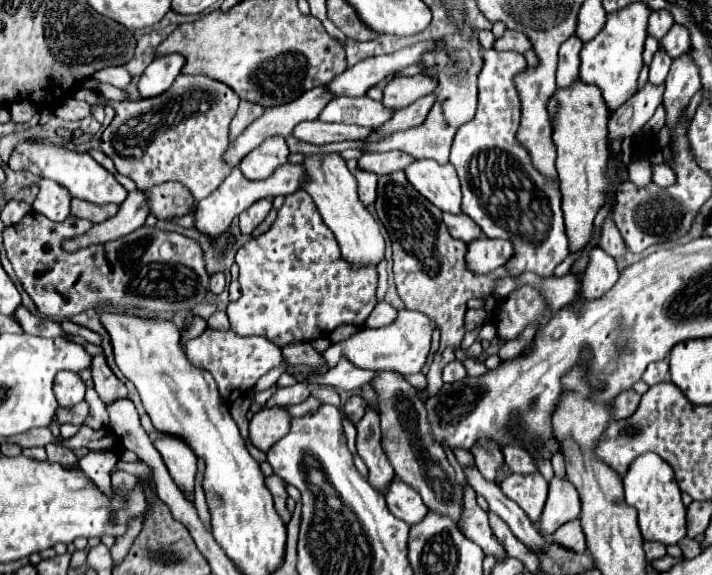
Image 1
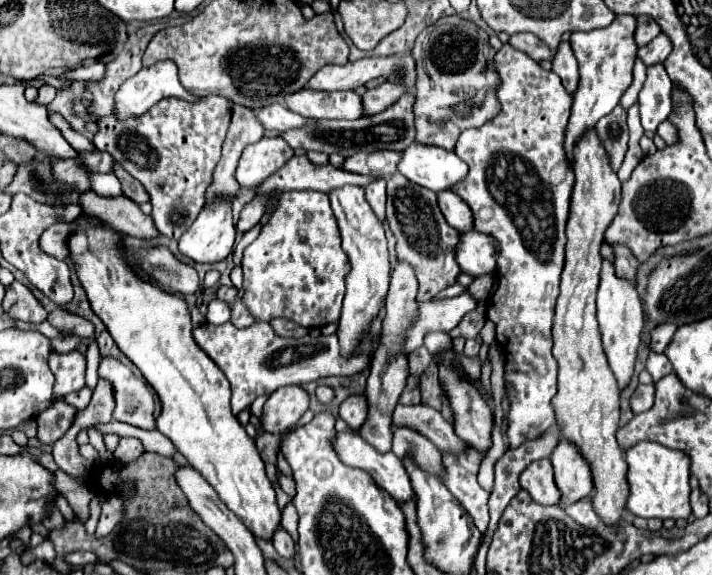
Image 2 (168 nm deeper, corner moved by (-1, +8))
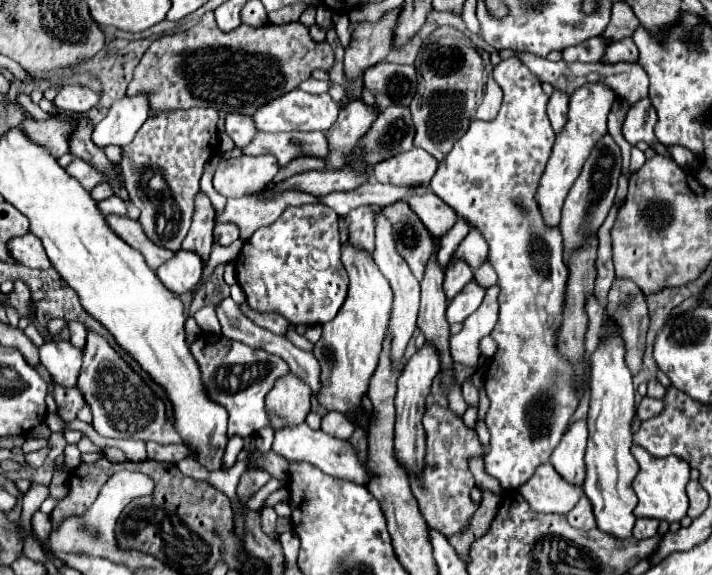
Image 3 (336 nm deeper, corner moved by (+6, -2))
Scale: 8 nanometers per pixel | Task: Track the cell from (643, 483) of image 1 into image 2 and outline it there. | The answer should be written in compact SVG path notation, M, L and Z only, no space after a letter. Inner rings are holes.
M638 442L626 450L628 462L628 510L642 518L688 518L690 510L690 458L680 452L654 442Z

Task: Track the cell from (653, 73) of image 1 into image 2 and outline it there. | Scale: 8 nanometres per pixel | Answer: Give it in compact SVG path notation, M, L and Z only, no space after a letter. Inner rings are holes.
M662 64L648 68L644 88L638 98L640 120L646 132L656 132L656 128L672 112L672 82Z

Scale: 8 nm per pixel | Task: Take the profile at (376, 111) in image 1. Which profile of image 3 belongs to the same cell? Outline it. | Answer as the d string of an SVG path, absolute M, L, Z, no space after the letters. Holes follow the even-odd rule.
M293 90L289 96L281 96L281 100L273 100L273 104L265 104L265 108L259 108L257 114L253 116L257 128L261 132L291 132L291 130L329 130L339 114L339 104L329 96L329 94L307 94L303 90Z

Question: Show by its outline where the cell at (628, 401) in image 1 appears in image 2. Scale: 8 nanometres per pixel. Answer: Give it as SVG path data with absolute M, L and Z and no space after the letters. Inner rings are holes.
M640 384L638 390L636 390L636 394L632 396L632 402L630 402L632 404L632 412L640 414L640 412L652 408L652 404L654 404L654 392L656 392L654 384Z

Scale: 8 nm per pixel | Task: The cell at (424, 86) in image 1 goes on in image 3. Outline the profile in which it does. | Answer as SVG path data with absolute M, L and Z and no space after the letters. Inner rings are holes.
M361 98L351 100L347 106L341 108L337 124L333 124L333 128L329 128L329 132L325 132L329 136L329 142L333 144L333 160L325 160L327 166L331 166L335 170L345 166L339 160L341 152L349 152L349 148L353 148L353 144L359 140L359 136L371 128L377 114L379 114L377 106L365 104Z

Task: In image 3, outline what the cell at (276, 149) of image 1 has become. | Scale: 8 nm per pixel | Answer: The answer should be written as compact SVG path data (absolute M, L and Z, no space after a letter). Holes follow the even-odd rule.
M239 156L221 160L215 176L213 188L225 198L243 198L261 194L269 188L279 172L275 156Z

